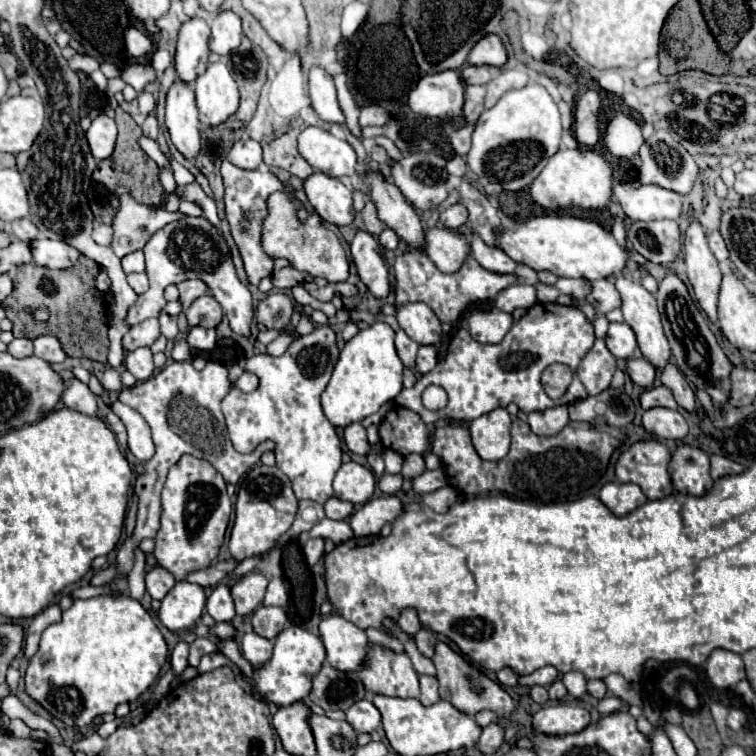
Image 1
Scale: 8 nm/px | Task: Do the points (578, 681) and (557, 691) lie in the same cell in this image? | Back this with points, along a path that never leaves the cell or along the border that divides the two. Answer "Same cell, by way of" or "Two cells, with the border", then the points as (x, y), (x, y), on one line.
Two cells, with the border (560, 676), (561, 680), (564, 682), (564, 685), (566, 686), (568, 697)

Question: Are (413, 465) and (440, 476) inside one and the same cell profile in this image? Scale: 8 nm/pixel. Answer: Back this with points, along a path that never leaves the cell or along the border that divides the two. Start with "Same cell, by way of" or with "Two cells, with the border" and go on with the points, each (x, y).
Two cells, with the border (412, 492), (413, 480), (416, 477), (419, 477), (422, 473), (424, 473), (424, 471), (427, 470)

